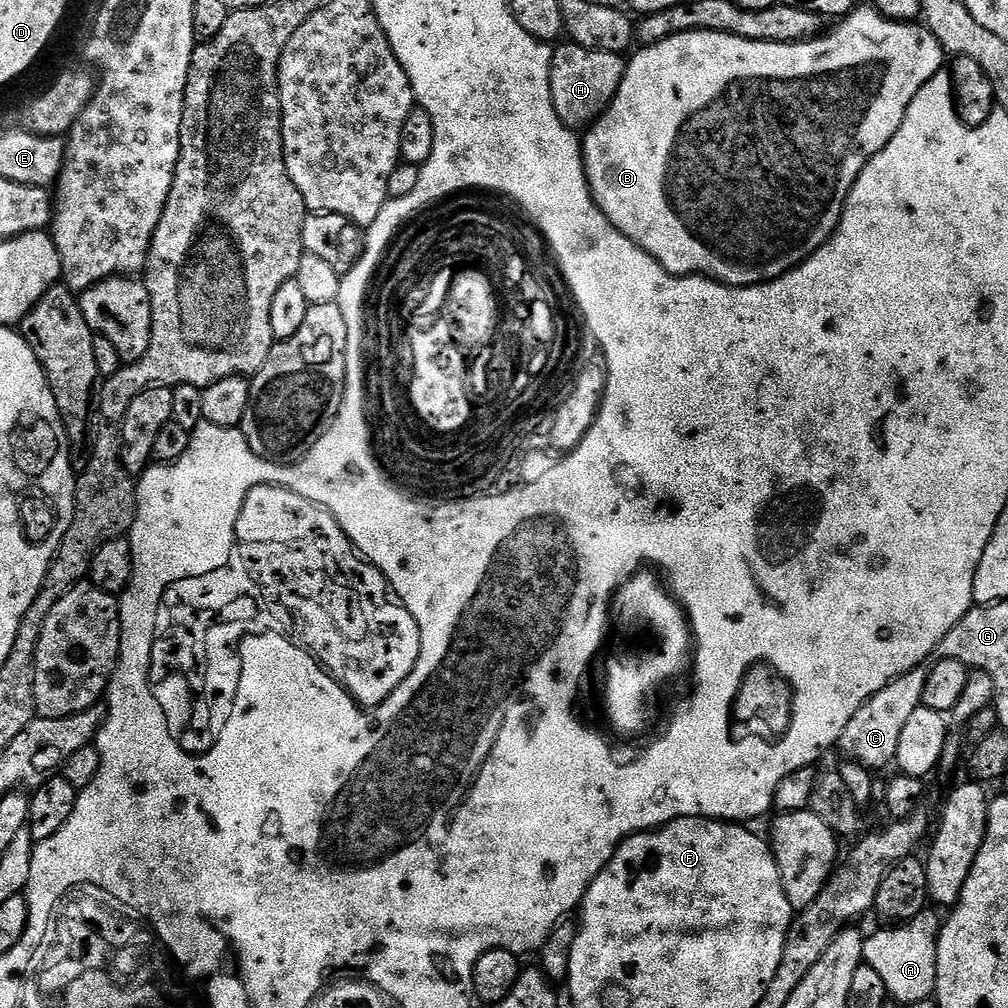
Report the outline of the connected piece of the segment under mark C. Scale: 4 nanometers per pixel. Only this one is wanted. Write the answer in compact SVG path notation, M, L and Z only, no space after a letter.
M921 666L894 678L894 682L878 690L878 694L870 697L860 707L858 714L846 722L846 730L842 730L840 735L839 751L844 751L847 759L869 770L884 768L888 763L891 765L898 754L898 742L901 741L902 730L910 714L924 704L927 677L928 668Z

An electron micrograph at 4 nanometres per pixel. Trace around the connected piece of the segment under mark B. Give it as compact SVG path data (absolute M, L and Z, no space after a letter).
M857 6L837 24L840 24L837 28L832 28L829 32L827 29L815 40L803 40L797 44L758 42L721 32L683 32L682 34L674 34L665 40L659 40L657 44L641 47L639 49L641 52L633 60L627 61L622 86L618 86L618 94L612 99L612 105L582 136L584 172L588 176L588 185L592 191L592 197L596 200L596 205L603 210L605 218L612 223L612 227L617 228L626 238L630 238L645 254L654 257L672 276L707 276L709 280L717 280L720 284L729 284L732 288L749 288L752 284L765 284L774 278L784 276L790 270L799 268L802 262L810 259L835 234L836 228L840 225L844 204L848 201L850 190L854 186L858 174L862 174L862 170L868 165L868 159L881 152L890 142L890 138L894 138L894 134L898 134L898 126L902 126L902 118L906 118L906 110L910 106L910 102L914 102L918 90L922 90L922 86L926 86L926 82L930 82L930 78L934 78L934 74L941 72L945 67L944 60L946 61L946 53L944 47L940 45L940 40L934 38L934 34L930 29L925 28L923 23L903 24L897 20L888 20L871 6L865 6L865 8Z

